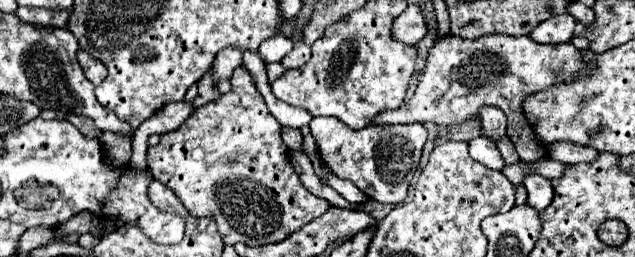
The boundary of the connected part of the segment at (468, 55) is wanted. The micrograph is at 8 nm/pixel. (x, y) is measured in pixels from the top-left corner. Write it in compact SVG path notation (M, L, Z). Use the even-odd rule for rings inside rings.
M446 36L438 38L436 46L430 50L428 60L426 60L426 70L424 76L414 92L414 96L402 104L400 108L394 110L384 110L380 112L372 124L414 124L414 122L436 122L442 126L452 126L452 124L462 124L468 118L476 118L480 106L484 104L494 104L504 110L508 116L508 136L514 142L518 156L522 160L534 162L544 158L544 152L538 146L534 132L522 112L522 102L528 94L540 92L546 88L554 88L558 84L568 84L572 80L578 80L580 76L588 76L588 72L594 72L596 64L580 54L578 48L572 44L536 44L530 38L512 38L512 36L486 36L484 40L460 40L456 36Z

